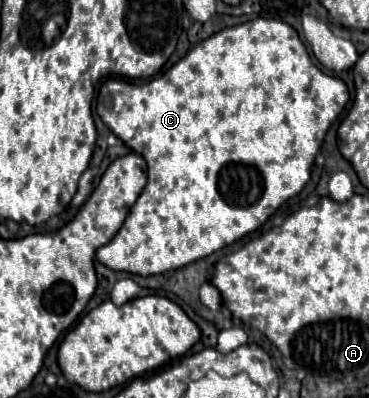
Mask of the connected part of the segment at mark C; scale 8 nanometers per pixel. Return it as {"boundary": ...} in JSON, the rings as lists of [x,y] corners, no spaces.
{"boundary":[[[257,18],[233,28],[225,28],[221,32],[217,32],[215,36],[199,42],[183,60],[179,60],[175,66],[171,66],[163,76],[153,78],[151,82],[145,84],[131,84],[119,78],[111,78],[107,80],[101,88],[99,88],[99,96],[97,96],[97,114],[101,116],[101,120],[111,128],[111,132],[115,136],[119,136],[133,152],[137,152],[139,156],[145,158],[147,162],[147,186],[143,188],[141,196],[137,198],[135,206],[131,208],[129,216],[125,218],[121,230],[117,232],[117,236],[101,246],[97,250],[97,260],[105,266],[109,266],[111,270],[121,270],[121,272],[131,272],[131,274],[139,274],[139,276],[149,276],[149,274],[163,274],[169,270],[177,270],[183,268],[195,260],[201,260],[217,250],[221,250],[227,244],[233,244],[235,240],[241,240],[245,234],[255,232],[257,228],[261,228],[271,216],[273,212],[287,202],[289,198],[297,196],[305,184],[311,178],[311,166],[315,162],[315,156],[323,144],[323,138],[329,130],[329,126],[341,116],[341,112],[345,110],[349,102],[349,92],[343,80],[335,78],[335,76],[327,76],[323,74],[315,62],[309,58],[299,34],[295,32],[295,28],[291,28],[287,22],[281,20],[267,20],[267,18]]]}

